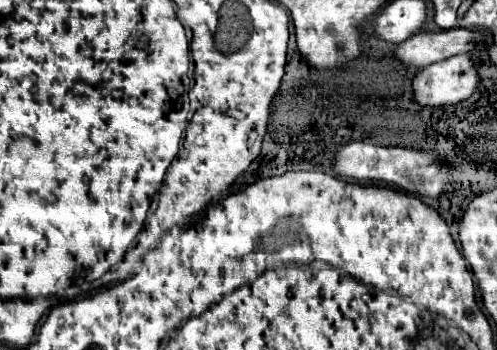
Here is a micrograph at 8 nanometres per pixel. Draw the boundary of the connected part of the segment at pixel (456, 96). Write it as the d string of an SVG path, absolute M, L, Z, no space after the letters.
M456 55L438 63L432 63L418 71L412 79L412 97L420 107L442 107L442 105L456 105L462 99L468 99L478 89L480 77L476 73L476 65L472 63L470 55Z

